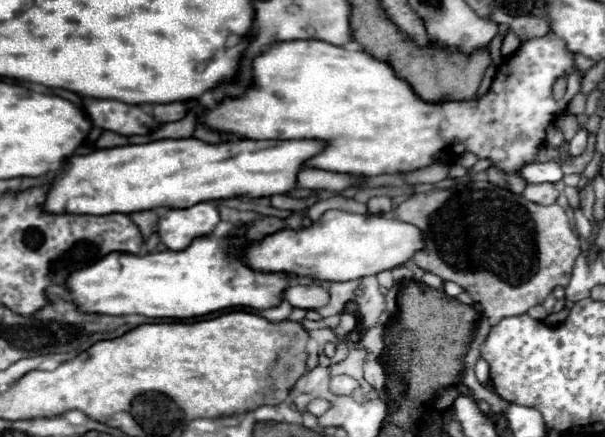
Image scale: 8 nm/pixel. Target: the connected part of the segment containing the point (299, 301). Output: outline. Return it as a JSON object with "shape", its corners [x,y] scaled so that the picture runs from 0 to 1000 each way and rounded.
{"shape":[[[481,652],[471,666],[471,689],[498,707],[531,707],[544,693],[544,666],[531,652]]]}

